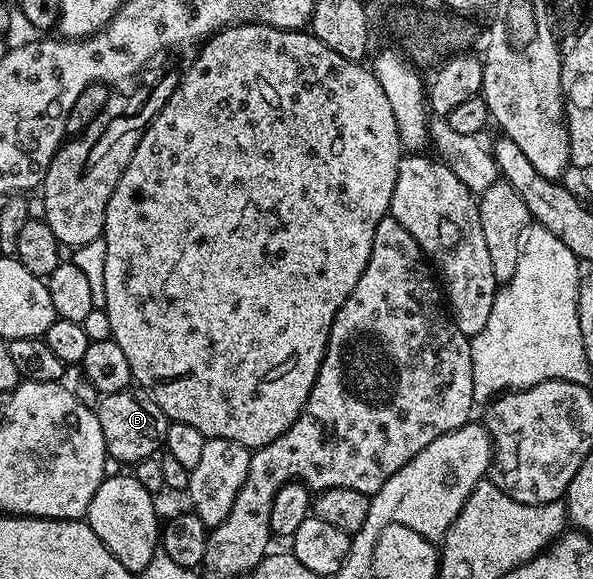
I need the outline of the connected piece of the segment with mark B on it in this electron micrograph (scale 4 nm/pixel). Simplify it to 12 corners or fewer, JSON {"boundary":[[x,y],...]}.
{"boundary":[[146,391],[98,401],[107,455],[134,466],[164,447],[169,421]]}

